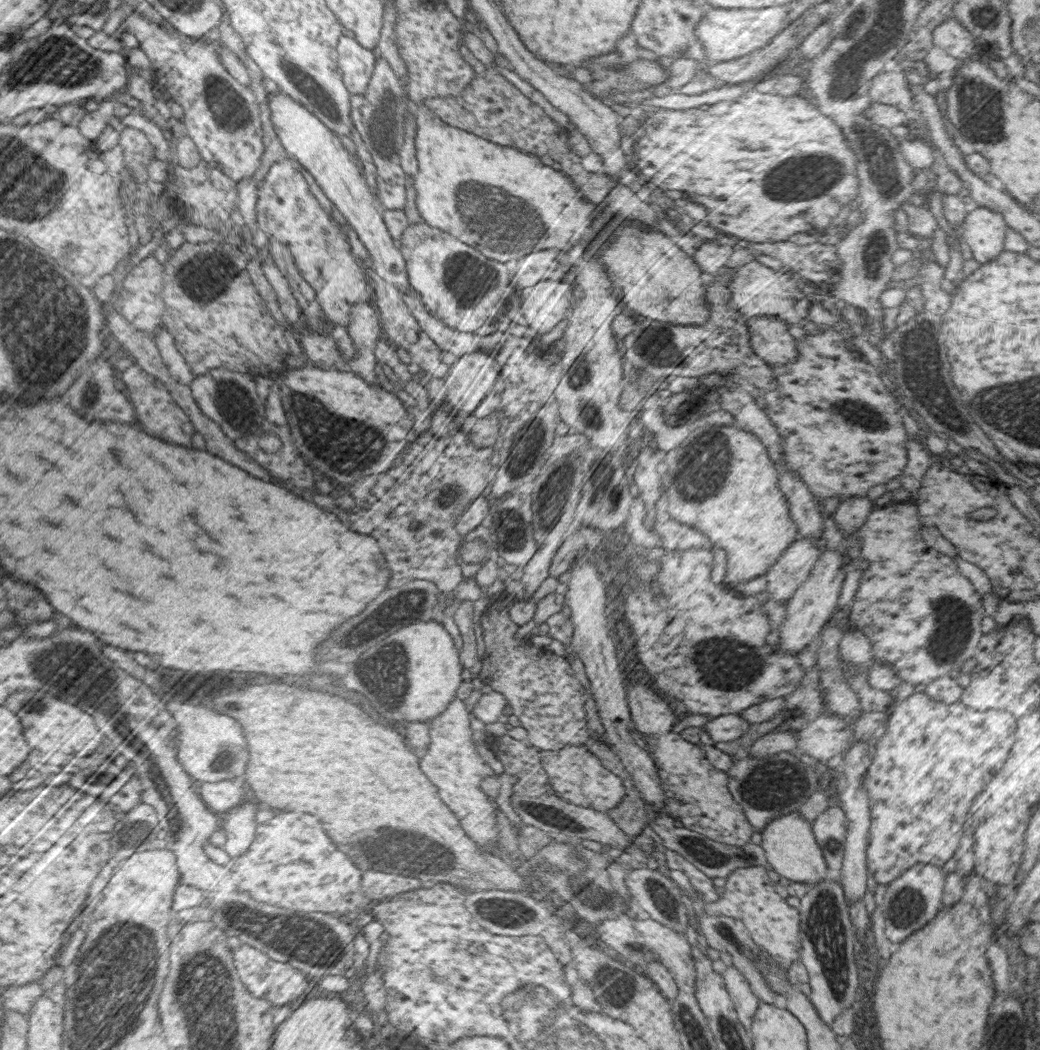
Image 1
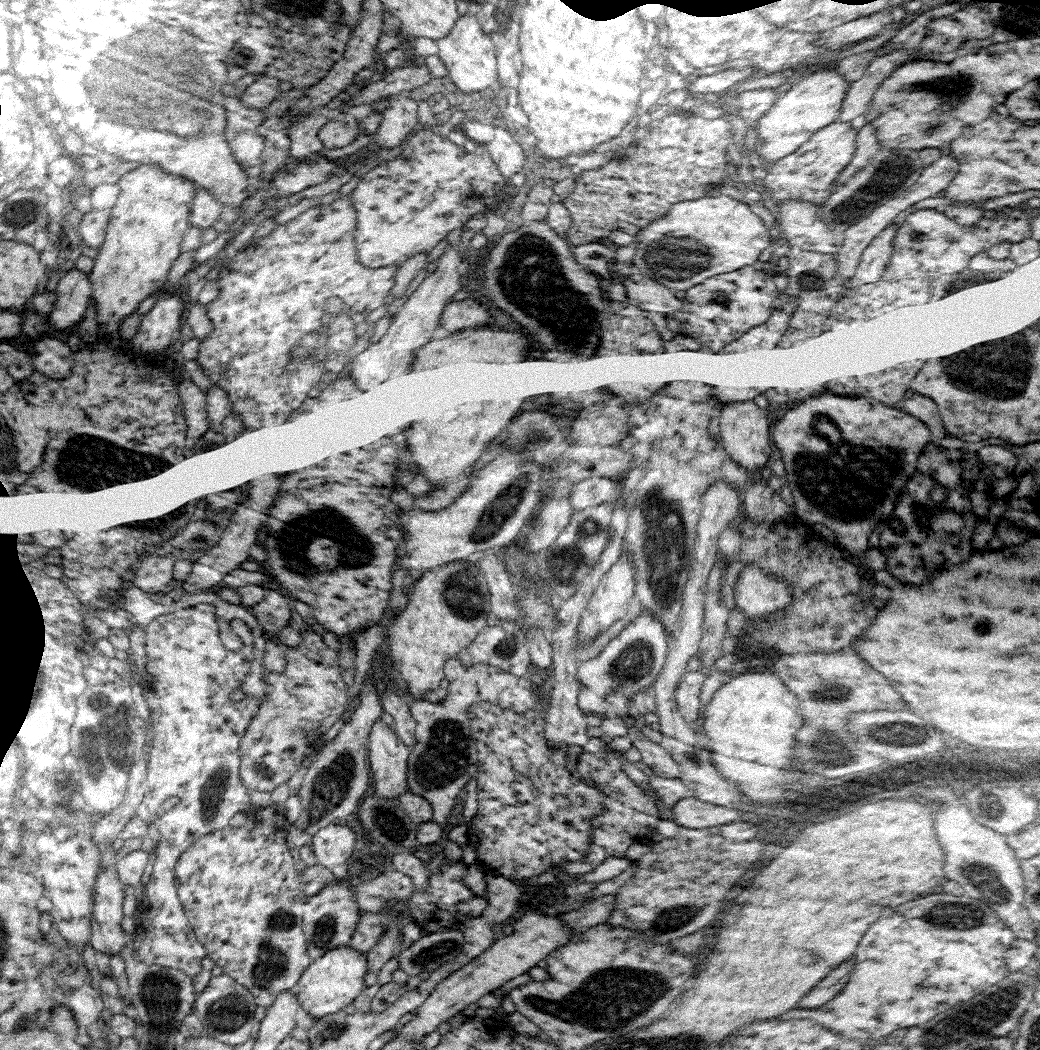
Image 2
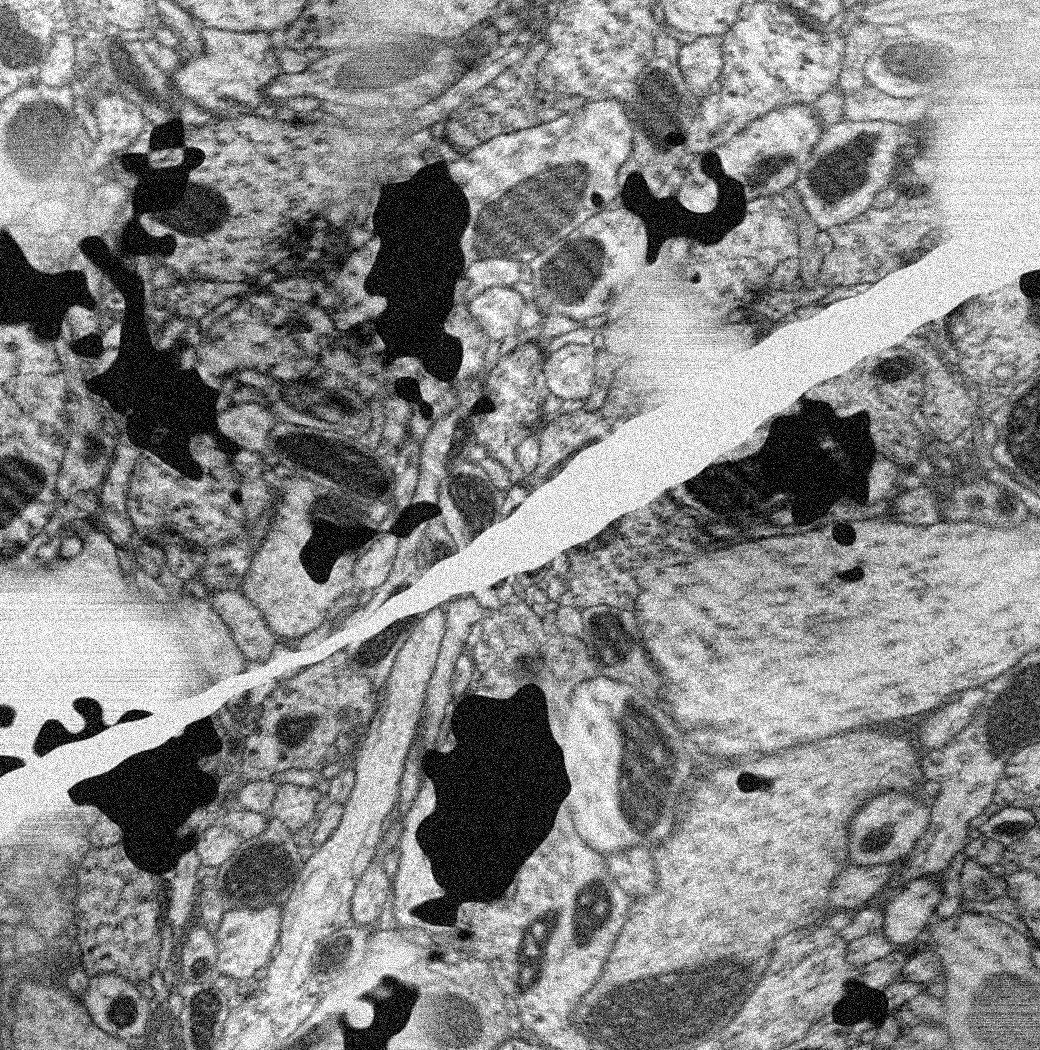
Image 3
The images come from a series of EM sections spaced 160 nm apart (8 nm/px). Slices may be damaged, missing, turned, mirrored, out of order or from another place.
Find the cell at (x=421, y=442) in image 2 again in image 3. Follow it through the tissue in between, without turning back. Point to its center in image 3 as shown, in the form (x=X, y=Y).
(x=524, y=192)

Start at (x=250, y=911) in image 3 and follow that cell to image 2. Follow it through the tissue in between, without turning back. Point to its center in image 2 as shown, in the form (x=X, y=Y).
(x=329, y=985)

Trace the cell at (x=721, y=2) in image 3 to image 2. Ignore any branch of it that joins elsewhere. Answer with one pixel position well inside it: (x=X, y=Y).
(x=806, y=109)

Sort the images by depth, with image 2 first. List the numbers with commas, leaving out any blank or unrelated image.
2, 1, 3

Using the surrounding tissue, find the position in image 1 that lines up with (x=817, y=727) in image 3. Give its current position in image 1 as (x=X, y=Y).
(x=257, y=673)

